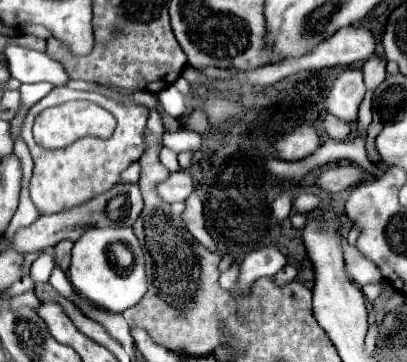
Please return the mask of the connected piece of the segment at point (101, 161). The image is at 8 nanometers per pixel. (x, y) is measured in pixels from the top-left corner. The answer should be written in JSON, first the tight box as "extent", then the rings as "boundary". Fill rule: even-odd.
{"extent":[21,87,149,215],"boundary":[[[55,87],[47,97],[43,97],[39,103],[35,103],[21,127],[21,139],[27,143],[31,157],[33,157],[33,177],[29,181],[29,195],[31,201],[35,203],[37,211],[47,215],[47,213],[59,213],[63,209],[69,209],[73,205],[79,205],[83,201],[89,201],[91,197],[95,197],[97,193],[107,191],[109,187],[113,187],[119,181],[119,175],[141,157],[141,153],[145,151],[145,143],[143,143],[143,131],[145,131],[145,123],[149,117],[149,109],[145,106],[135,105],[134,111],[123,111],[121,105],[101,105],[105,107],[109,113],[113,113],[113,117],[117,119],[117,129],[109,139],[99,139],[99,137],[81,137],[77,139],[73,145],[65,147],[65,149],[41,149],[41,145],[35,143],[33,139],[33,119],[35,115],[39,115],[43,109],[57,105],[57,101],[73,101],[73,99],[89,99],[89,93],[81,93],[81,91],[73,91],[67,87]]]}

